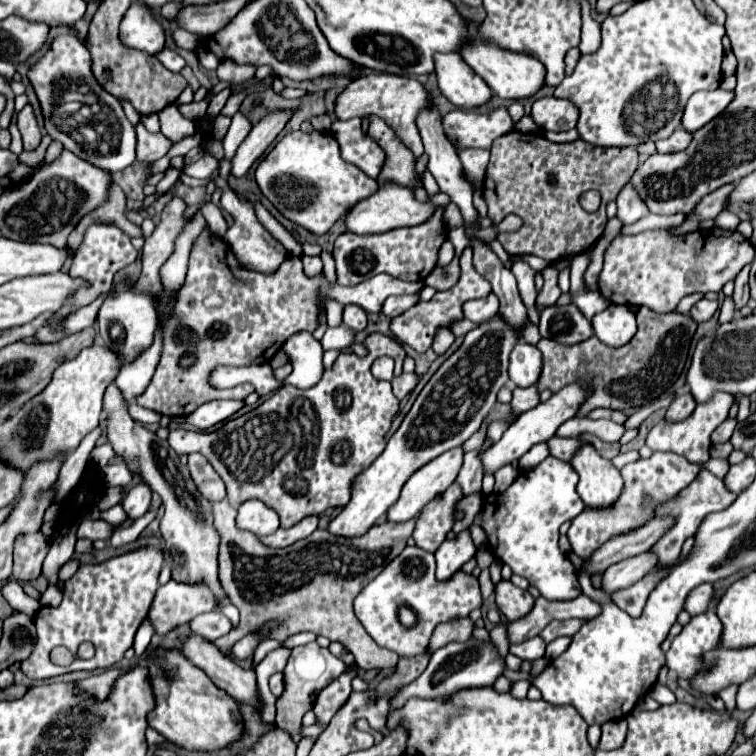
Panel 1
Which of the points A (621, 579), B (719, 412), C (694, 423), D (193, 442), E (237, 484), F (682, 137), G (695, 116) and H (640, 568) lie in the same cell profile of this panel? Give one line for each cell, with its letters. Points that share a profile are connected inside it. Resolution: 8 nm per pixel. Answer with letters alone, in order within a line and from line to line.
A H
B C
D E
F
G

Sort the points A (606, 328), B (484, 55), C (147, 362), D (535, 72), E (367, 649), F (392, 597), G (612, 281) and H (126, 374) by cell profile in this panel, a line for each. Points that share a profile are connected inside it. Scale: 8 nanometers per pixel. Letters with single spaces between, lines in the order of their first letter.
A
B D
C H
E
F
G

